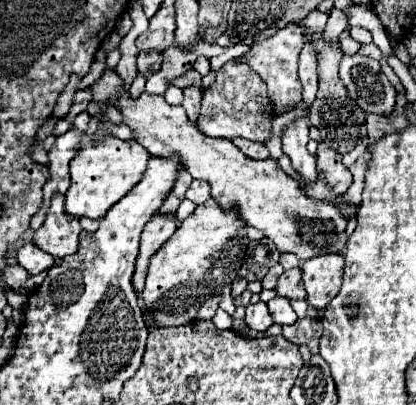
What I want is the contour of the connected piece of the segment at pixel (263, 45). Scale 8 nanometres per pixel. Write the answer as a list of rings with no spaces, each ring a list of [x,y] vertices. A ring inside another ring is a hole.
[[[291,25],[291,27],[285,27],[285,29],[277,31],[277,35],[265,39],[261,43],[255,43],[251,47],[251,51],[241,57],[241,61],[245,61],[267,83],[269,97],[273,99],[273,105],[275,105],[277,113],[285,111],[289,105],[299,105],[301,103],[301,83],[297,79],[297,59],[299,59],[301,49],[303,49],[301,27]]]

